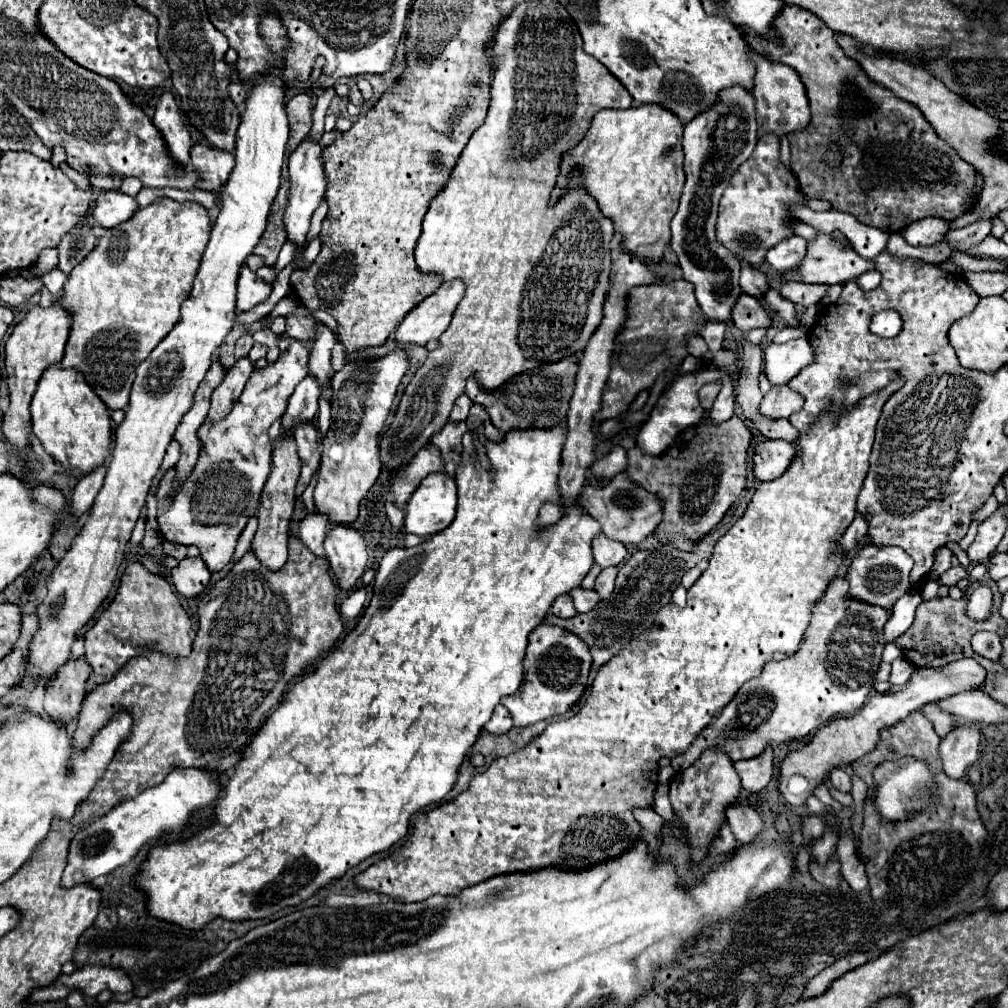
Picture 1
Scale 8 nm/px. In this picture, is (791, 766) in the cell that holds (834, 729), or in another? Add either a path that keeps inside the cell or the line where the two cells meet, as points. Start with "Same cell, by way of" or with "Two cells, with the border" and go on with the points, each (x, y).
Same cell, by way of (821, 758)

